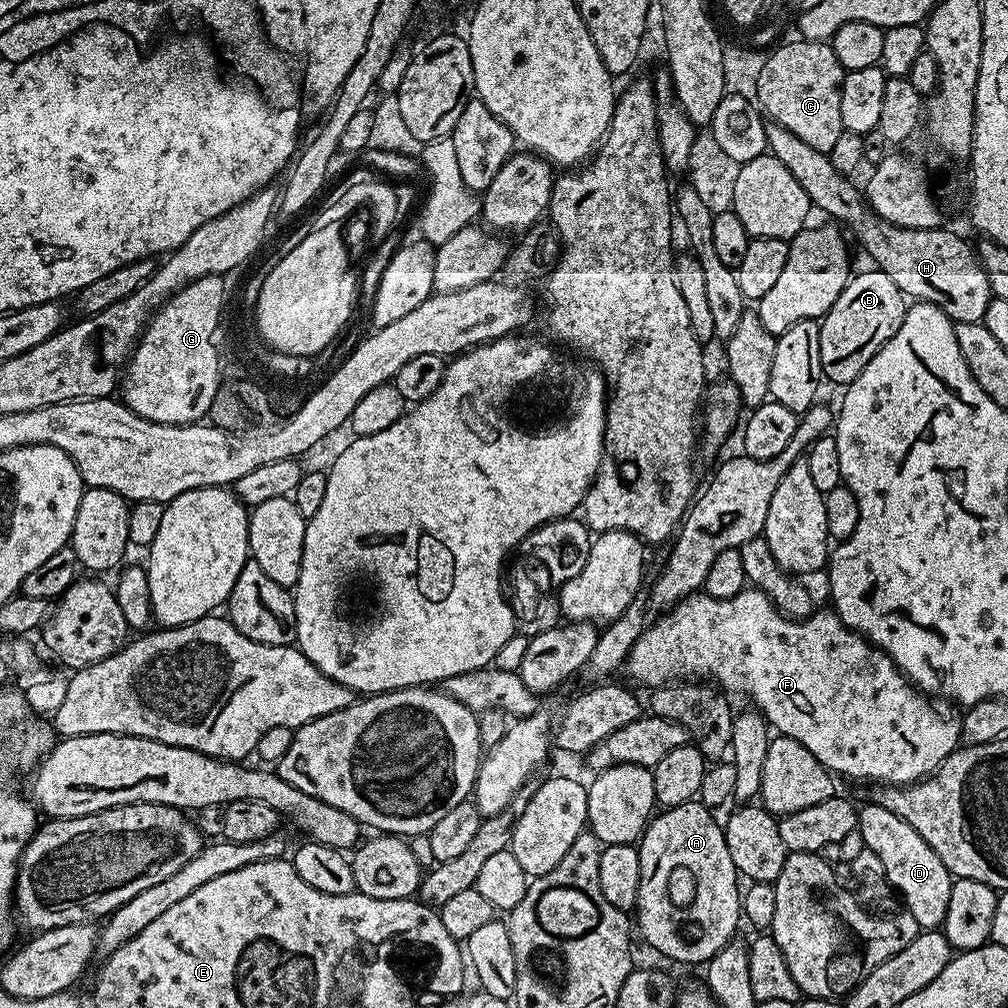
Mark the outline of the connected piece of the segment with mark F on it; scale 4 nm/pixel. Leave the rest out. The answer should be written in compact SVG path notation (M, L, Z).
M745 586L738 594L734 594L734 598L722 598L721 600L707 594L693 594L686 597L685 600L680 600L672 609L656 618L653 624L651 621L645 627L644 633L640 635L638 642L634 642L634 646L628 654L626 669L628 668L629 674L638 683L648 684L647 686L663 686L679 681L681 678L707 678L719 685L725 693L741 692L742 695L749 696L757 704L753 705L758 709L760 715L768 721L769 725L779 735L789 736L798 742L802 742L802 746L806 746L806 750L810 750L810 754L814 754L814 758L818 758L818 762L822 762L822 766L837 777L849 776L852 780L906 785L914 784L918 780L933 775L936 767L961 743L960 720L956 718L947 720L946 717L939 716L928 705L930 703L929 697L904 677L903 672L896 667L895 662L881 648L875 648L864 637L845 626L835 611L827 611L820 612L820 610L816 610L813 611L811 616L803 618L785 616L772 604L770 598L764 592L753 586Z

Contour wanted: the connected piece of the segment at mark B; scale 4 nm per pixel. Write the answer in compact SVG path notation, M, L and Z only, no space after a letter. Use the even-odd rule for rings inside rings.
M879 270L860 272L849 279L847 286L838 294L838 302L819 321L820 361L824 371L823 379L832 384L847 386L878 354L878 350L902 326L906 311L905 294Z

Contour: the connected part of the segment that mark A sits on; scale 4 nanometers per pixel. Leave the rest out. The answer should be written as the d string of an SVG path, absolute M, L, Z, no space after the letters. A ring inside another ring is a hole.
M695 799L673 808L664 808L661 813L661 816L660 813L653 815L648 821L644 835L638 841L642 874L634 920L638 925L639 935L640 932L644 935L645 942L654 951L661 952L680 964L704 966L710 958L714 958L714 954L718 954L718 950L722 950L722 946L726 946L737 935L736 927L742 924L742 884L730 858L730 850L726 850L721 821L712 817L712 808Z

